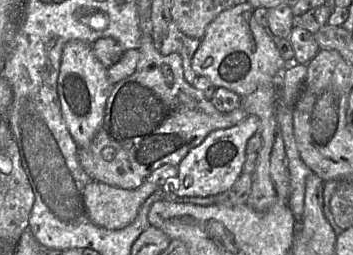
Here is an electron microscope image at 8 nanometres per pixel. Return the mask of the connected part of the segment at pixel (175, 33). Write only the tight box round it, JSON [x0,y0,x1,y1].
[159,21,201,85]

